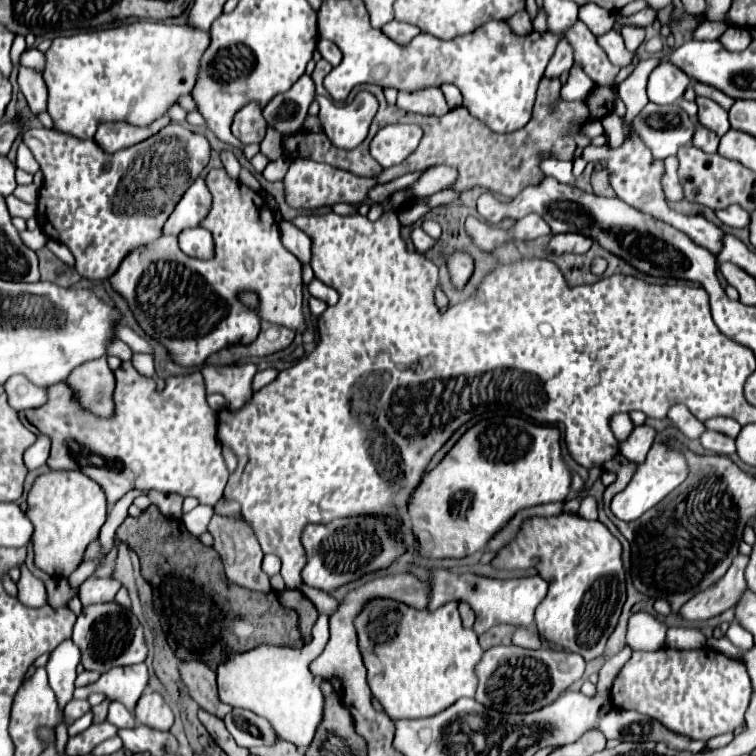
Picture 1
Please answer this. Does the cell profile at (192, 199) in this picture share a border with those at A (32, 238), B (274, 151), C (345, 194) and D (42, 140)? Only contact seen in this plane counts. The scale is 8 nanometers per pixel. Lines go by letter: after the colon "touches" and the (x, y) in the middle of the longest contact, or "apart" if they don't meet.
A: apart
B: apart
C: apart
D: touches (177, 204)

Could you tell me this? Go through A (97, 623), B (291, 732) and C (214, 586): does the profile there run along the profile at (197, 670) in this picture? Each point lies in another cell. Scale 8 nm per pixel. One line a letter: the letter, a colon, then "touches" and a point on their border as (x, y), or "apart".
A: apart
B: touches (218, 694)
C: touches (200, 662)

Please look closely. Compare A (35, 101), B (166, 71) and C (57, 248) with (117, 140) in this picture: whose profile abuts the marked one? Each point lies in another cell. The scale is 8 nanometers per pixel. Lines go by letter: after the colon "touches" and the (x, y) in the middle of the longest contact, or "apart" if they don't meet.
A: apart
B: touches (128, 123)
C: apart

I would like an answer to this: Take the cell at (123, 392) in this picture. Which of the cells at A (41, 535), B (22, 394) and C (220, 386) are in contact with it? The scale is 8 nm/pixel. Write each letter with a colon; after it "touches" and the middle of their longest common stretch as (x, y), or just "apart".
A: touches (89, 478)
B: touches (38, 406)
C: touches (203, 382)

